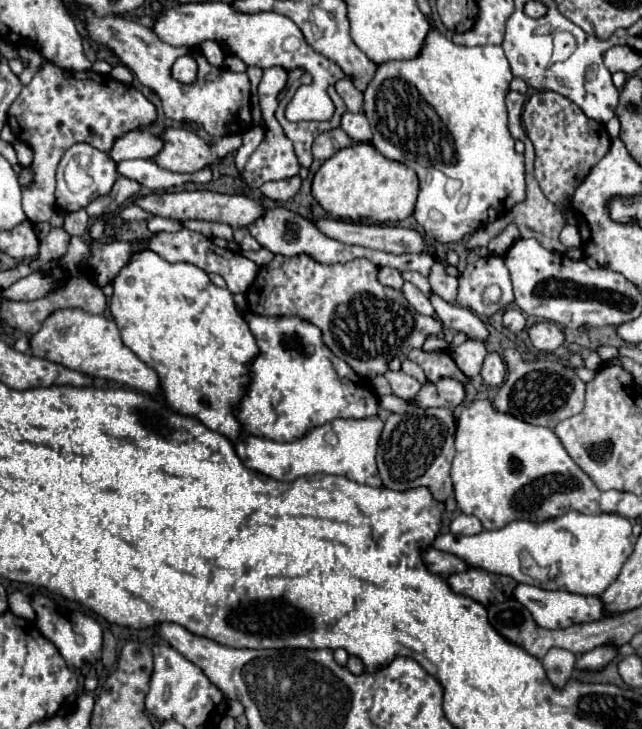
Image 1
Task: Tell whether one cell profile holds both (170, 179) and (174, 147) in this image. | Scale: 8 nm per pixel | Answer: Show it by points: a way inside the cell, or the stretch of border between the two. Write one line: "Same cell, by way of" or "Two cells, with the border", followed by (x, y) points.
Two cells, with the border (151, 159), (162, 169), (176, 173), (195, 173), (200, 171), (200, 169), (204, 169), (204, 167), (211, 166)

